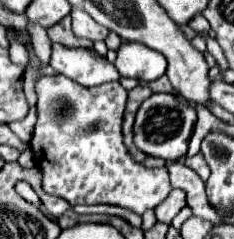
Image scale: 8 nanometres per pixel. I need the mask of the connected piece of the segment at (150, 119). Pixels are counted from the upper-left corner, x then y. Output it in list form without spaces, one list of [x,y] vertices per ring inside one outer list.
[[[153,93],[145,99],[135,115],[133,125],[133,143],[147,153],[149,157],[159,157],[165,161],[177,161],[185,157],[189,139],[193,135],[193,127],[197,121],[197,113],[193,107],[179,103],[171,93]]]

